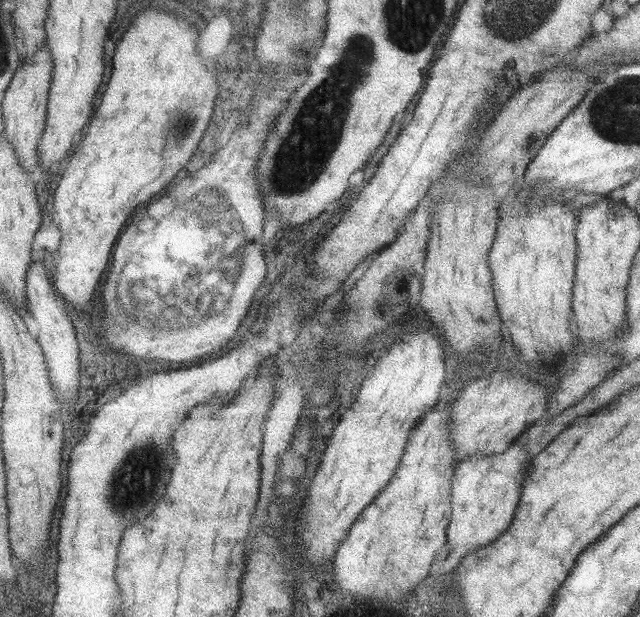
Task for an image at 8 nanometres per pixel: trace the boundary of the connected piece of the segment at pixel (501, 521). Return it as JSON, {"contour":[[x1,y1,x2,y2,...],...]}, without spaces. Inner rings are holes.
{"contour":[[517,439,497,455,473,456,456,463,450,479,451,511,444,553,457,547,467,547,466,554,471,553,497,539,509,527,528,463,526,451]]}

